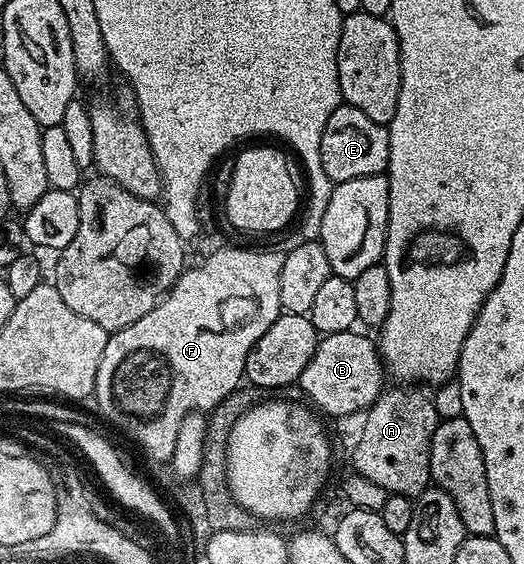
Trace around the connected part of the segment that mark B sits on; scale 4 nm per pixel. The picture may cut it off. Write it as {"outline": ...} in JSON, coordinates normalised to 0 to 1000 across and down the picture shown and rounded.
{"outline":[[[670,583],[618,594],[601,617],[601,631],[594,631],[586,652],[578,652],[571,690],[615,736],[632,734],[643,743],[658,734],[700,729],[731,697],[739,658],[721,608],[714,601],[710,606],[697,592],[681,590],[679,583]]]}

